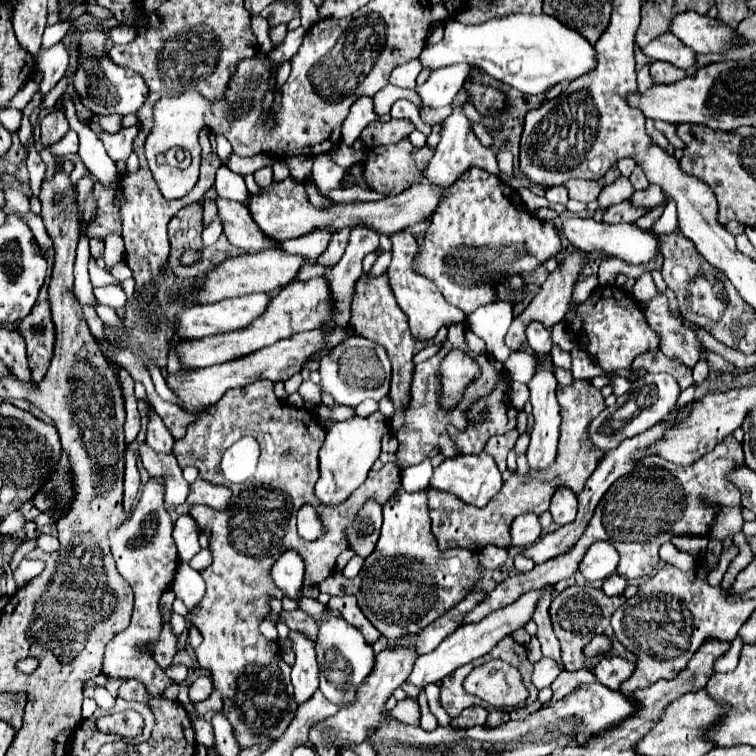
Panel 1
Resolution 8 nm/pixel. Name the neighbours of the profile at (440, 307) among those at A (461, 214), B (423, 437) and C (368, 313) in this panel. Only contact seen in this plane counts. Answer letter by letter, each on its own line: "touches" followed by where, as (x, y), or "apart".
A: touches (433, 284)
B: touches (456, 323)
C: touches (403, 311)

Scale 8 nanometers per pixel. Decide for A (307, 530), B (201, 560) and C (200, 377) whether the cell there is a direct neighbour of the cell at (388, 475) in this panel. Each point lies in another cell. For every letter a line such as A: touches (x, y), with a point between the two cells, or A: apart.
A: touches (297, 527)
B: touches (210, 562)
C: touches (235, 387)

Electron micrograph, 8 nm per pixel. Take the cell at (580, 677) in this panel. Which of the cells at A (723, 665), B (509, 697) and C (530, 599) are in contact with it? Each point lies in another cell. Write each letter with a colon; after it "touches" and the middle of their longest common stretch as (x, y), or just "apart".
A: apart
B: apart
C: apart

